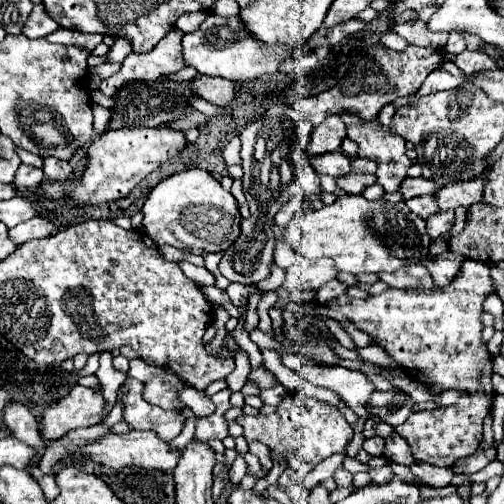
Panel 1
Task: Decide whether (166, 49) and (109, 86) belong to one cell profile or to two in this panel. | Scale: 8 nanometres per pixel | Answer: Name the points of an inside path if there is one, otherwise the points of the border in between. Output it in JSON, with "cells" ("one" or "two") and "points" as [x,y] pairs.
{"cells":"one","points":[[138,70]]}

